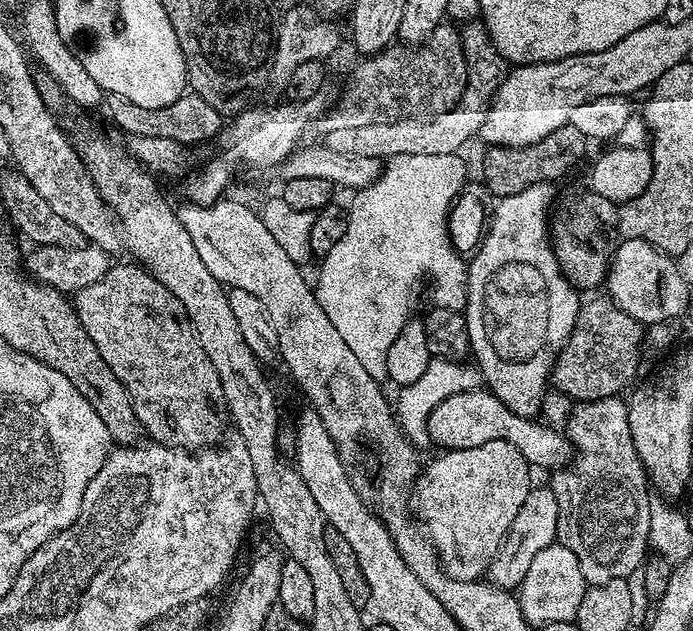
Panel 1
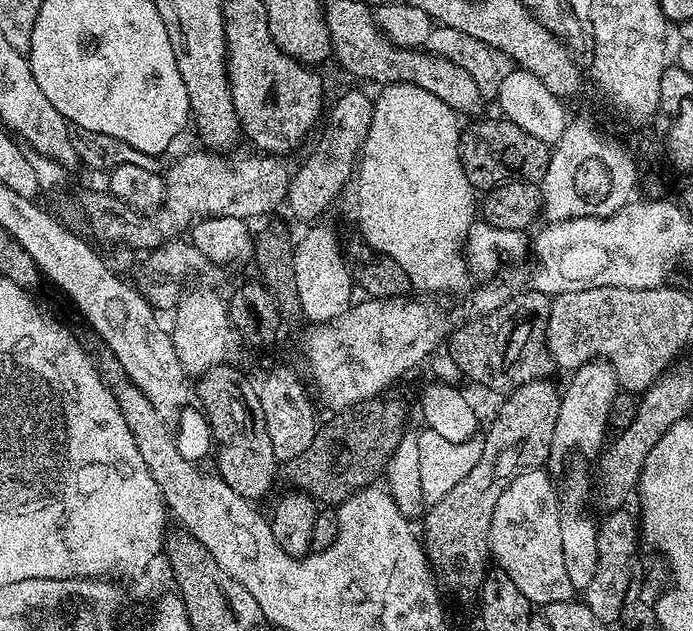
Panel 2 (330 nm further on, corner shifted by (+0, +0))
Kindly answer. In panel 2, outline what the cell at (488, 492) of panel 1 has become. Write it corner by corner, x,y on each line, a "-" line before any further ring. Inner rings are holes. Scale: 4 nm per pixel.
527,468
502,490
502,498
494,506
494,522
490,522
488,539
495,563
534,606
547,606
574,596
570,578
566,578
566,562
562,559
560,496
546,473
544,468

